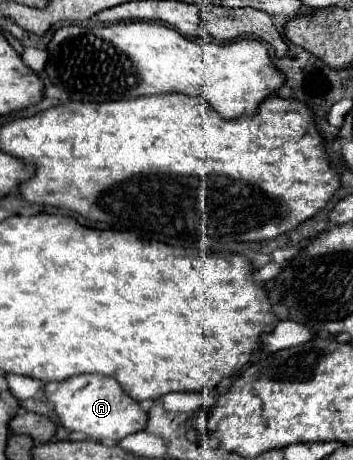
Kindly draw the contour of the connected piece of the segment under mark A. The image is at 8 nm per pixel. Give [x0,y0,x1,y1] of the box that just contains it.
[45,374,147,442]

